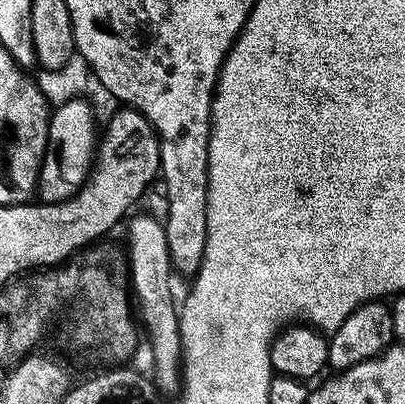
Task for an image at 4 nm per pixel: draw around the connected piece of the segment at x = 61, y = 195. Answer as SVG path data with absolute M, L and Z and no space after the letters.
M76 98L67 101L51 113L47 149L43 155L43 165L39 167L37 196L42 203L56 204L68 200L82 188L91 174L97 153L97 128L95 132L95 112L83 100Z

